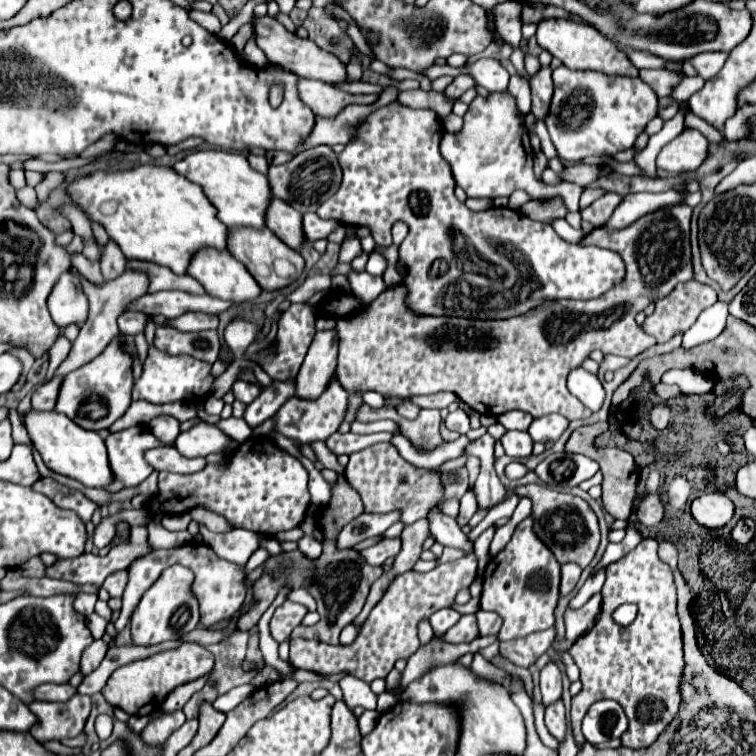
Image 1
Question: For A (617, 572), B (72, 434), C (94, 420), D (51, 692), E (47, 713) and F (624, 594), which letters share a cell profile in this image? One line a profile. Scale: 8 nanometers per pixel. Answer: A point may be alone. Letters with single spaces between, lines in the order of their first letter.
A F
B
C
D
E

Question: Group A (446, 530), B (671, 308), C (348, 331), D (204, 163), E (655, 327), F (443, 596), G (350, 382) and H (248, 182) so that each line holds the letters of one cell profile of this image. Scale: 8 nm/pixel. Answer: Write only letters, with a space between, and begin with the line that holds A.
A
B E
C G
D H
F

